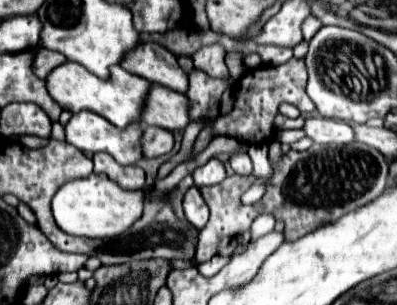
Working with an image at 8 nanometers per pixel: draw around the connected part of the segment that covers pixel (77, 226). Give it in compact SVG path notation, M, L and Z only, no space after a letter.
M88 175L64 183L52 199L52 213L62 231L78 237L116 237L124 233L140 215L144 207L144 191L124 191L106 175Z

